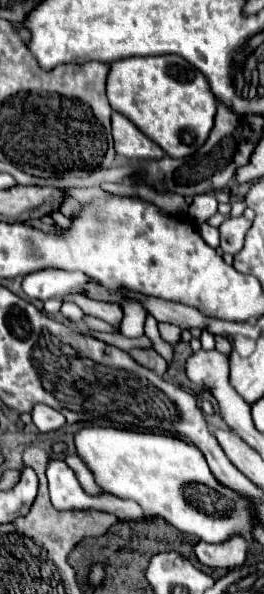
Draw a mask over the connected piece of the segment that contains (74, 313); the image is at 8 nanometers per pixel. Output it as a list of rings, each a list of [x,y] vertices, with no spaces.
[[[65,302],[61,306],[61,314],[65,318],[69,318],[71,322],[75,322],[75,324],[83,324],[83,318],[85,318],[85,312],[77,304],[69,304],[69,302]]]

